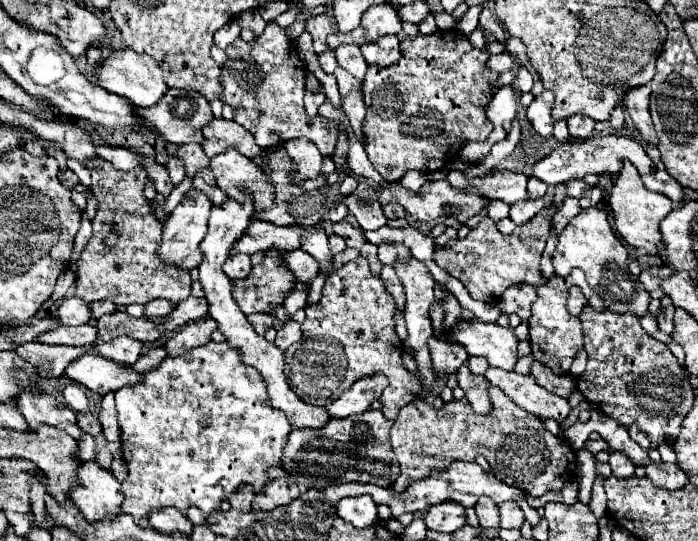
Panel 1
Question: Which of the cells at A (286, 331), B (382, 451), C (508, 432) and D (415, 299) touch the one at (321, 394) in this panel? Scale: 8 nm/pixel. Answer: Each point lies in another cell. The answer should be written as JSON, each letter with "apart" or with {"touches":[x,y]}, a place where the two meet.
{"A":{"touches":[301,332]},"B":{"touches":[386,416]},"C":{"touches":[403,407]},"D":{"touches":[421,386]}}

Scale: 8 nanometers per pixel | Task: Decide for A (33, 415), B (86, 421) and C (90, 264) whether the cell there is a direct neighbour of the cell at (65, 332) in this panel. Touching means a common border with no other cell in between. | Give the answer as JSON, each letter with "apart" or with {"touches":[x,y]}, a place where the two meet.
{"A":"apart","B":"apart","C":"apart"}

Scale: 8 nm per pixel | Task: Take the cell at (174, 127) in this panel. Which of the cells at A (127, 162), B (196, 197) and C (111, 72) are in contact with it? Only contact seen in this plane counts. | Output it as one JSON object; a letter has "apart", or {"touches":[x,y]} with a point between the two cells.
{"A":"apart","B":"apart","C":{"touches":[155,103]}}

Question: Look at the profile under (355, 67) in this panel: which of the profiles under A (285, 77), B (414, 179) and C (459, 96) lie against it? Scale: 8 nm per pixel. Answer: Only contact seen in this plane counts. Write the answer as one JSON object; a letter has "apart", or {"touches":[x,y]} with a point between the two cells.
{"A":"apart","B":"apart","C":{"touches":[366,71]}}

